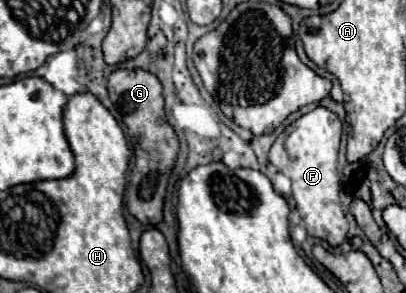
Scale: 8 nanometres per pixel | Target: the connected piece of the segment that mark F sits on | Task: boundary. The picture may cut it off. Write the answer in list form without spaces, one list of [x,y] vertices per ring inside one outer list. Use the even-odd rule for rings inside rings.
[[[318,106],[292,122],[284,132],[272,144],[268,160],[292,180],[292,196],[296,200],[296,210],[302,216],[302,226],[306,228],[308,236],[320,238],[330,246],[340,246],[348,234],[348,222],[340,206],[341,185],[336,170],[342,122],[334,112]]]

